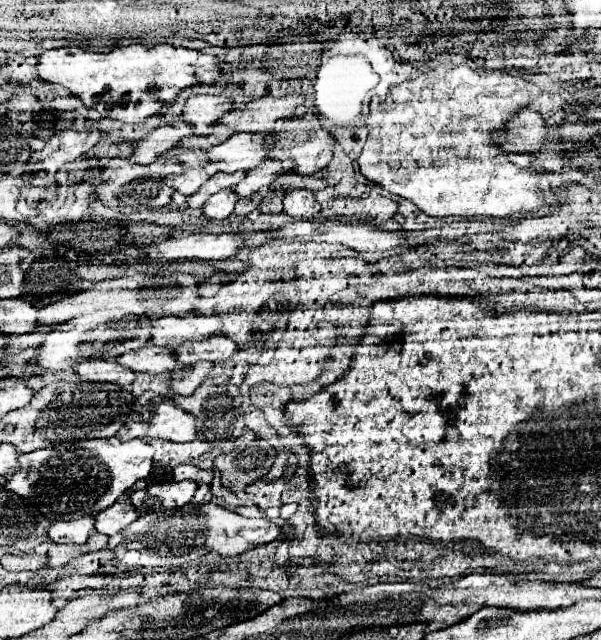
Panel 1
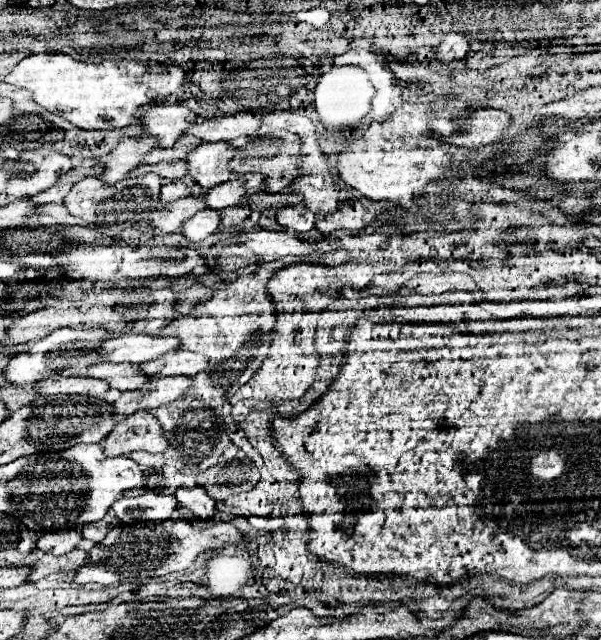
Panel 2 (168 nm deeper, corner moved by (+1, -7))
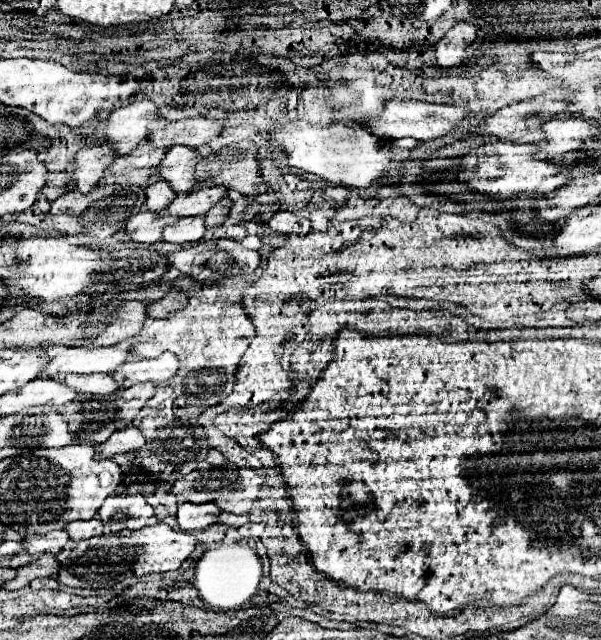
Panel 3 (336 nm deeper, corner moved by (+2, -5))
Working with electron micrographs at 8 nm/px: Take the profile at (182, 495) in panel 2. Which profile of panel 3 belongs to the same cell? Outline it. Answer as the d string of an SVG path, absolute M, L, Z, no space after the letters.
M181 503L177 511L177 521L183 531L195 531L217 523L219 513L221 511L215 503Z

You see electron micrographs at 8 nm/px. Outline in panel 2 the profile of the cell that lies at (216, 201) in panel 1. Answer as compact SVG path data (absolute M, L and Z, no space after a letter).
M202 209L198 211L194 217L190 217L184 225L182 225L182 235L192 241L192 243L200 243L204 241L208 235L212 235L216 231L220 223L220 215L214 209Z

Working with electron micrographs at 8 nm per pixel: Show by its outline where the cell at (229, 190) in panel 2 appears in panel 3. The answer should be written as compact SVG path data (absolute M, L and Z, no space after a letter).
M205 185L199 191L189 195L177 195L177 199L161 211L161 215L177 215L177 217L191 217L191 215L205 215L213 205L217 205L227 193L227 187L219 185Z

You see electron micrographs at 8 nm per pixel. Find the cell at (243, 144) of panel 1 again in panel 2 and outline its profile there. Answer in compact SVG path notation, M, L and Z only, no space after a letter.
M200 143L186 155L188 175L202 189L212 189L214 185L226 183L236 177L226 169L226 163L234 157L234 147L226 147L226 143Z

